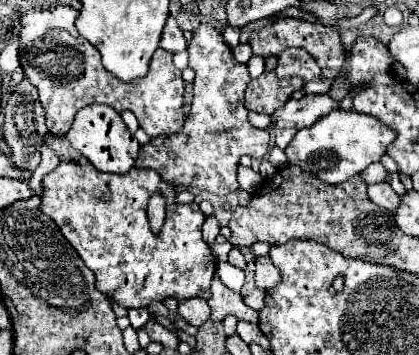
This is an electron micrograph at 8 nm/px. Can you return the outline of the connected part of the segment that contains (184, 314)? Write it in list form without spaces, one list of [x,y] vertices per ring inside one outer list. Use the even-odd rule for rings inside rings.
[[[183,299],[177,305],[177,313],[189,325],[203,325],[209,319],[209,305],[205,299]]]

